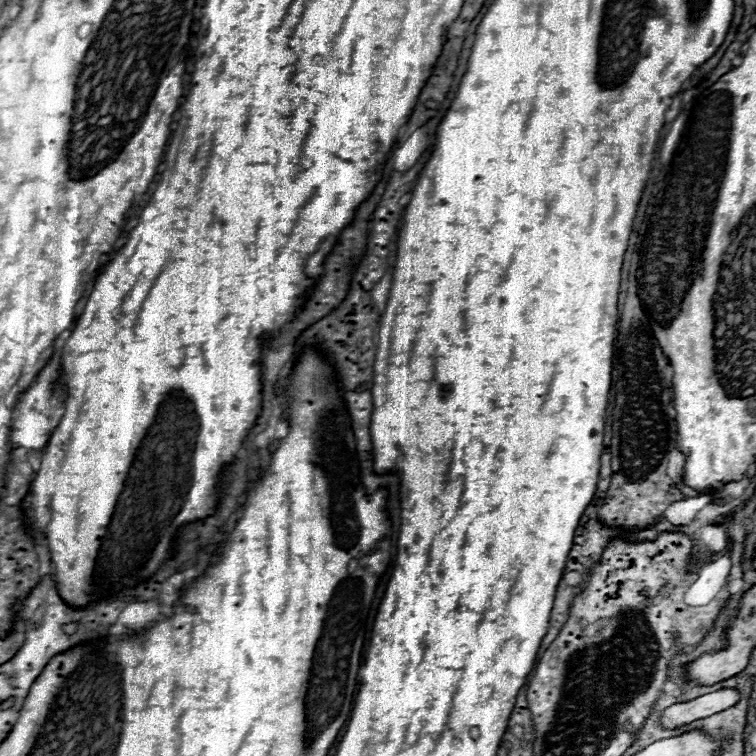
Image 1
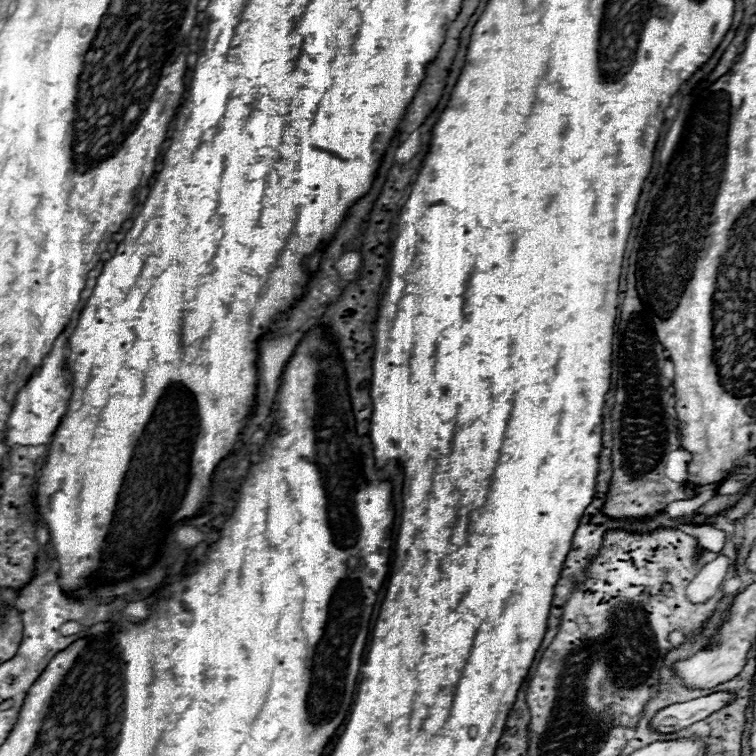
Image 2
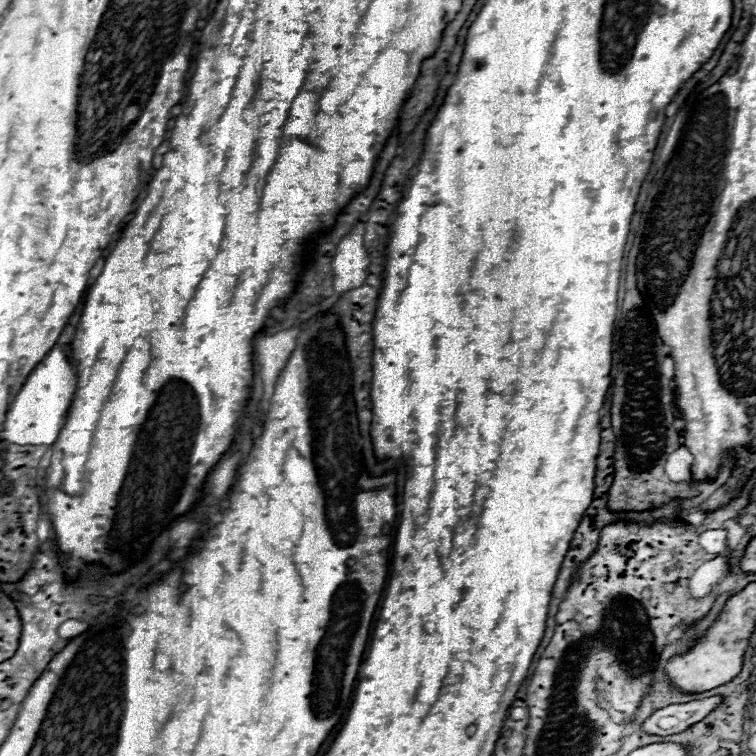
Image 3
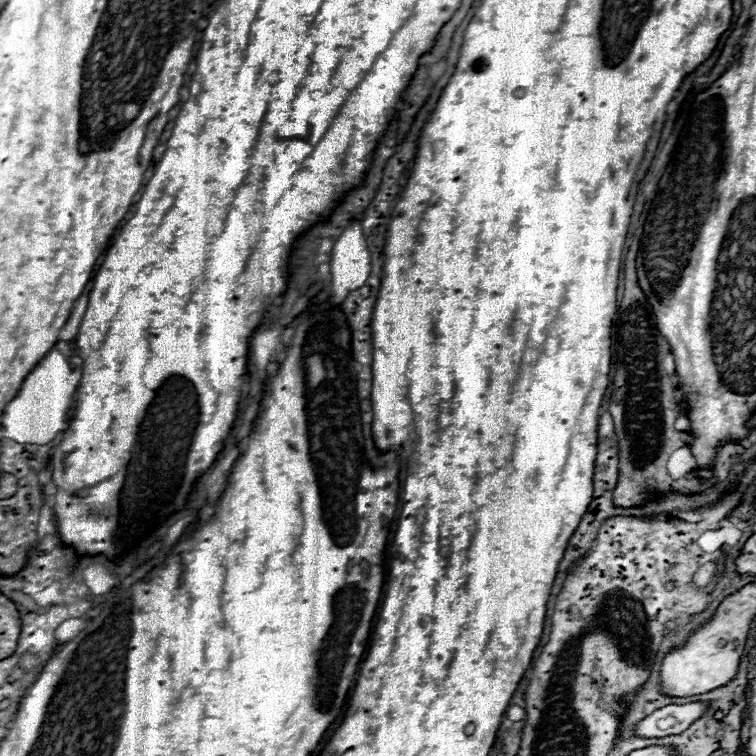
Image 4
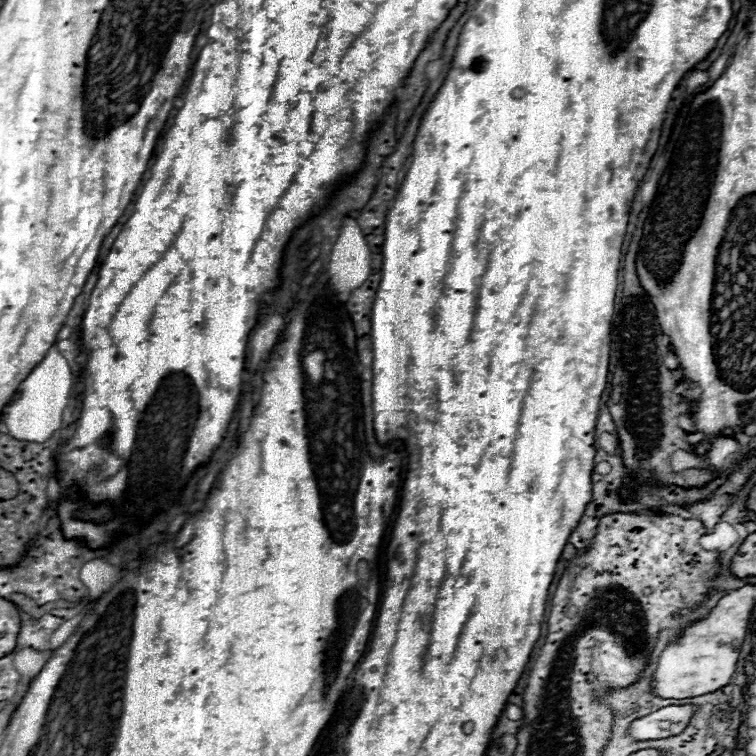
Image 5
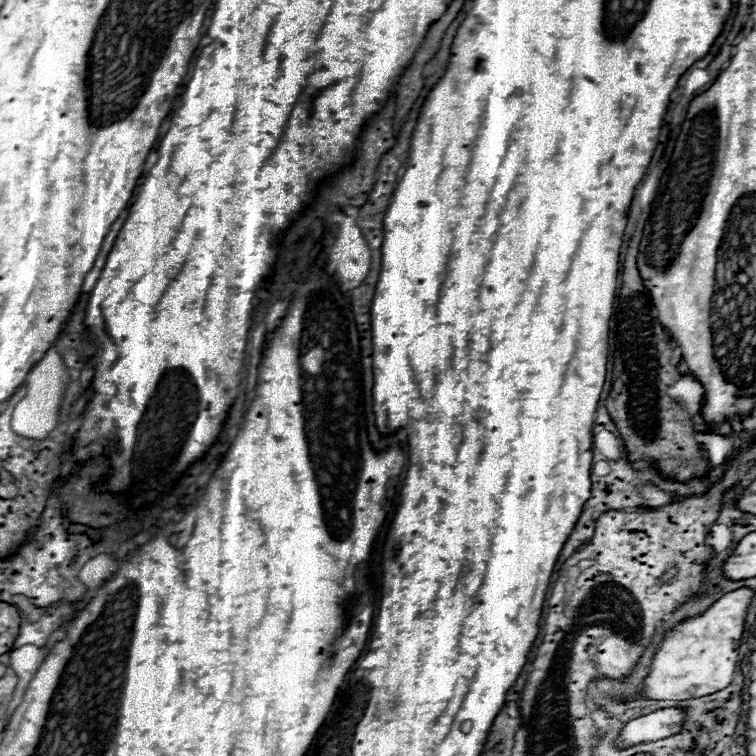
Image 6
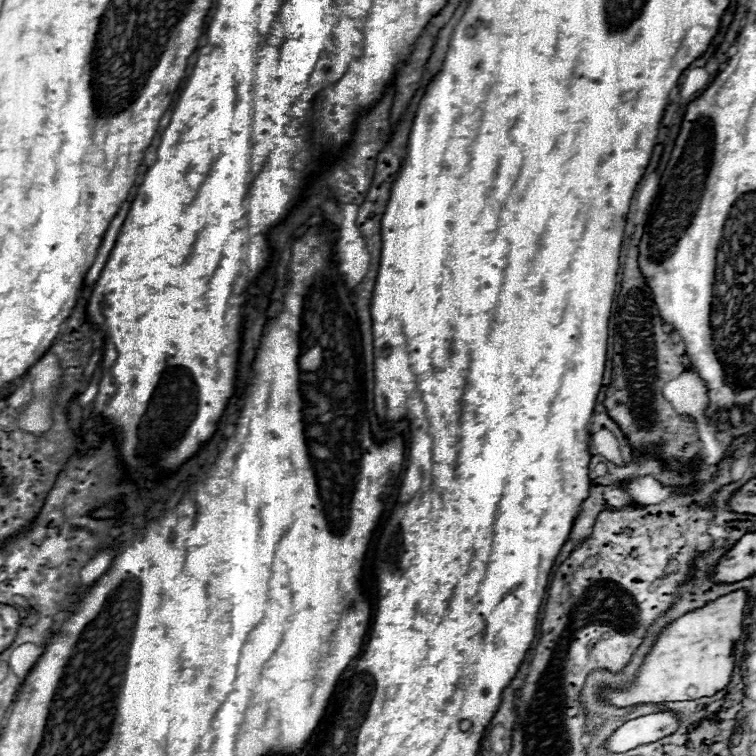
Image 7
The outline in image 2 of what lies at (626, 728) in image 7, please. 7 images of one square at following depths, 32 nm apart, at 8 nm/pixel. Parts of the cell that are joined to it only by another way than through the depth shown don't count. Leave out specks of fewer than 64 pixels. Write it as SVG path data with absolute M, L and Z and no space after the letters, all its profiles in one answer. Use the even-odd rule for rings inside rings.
M714 692L710 696L702 696L702 698L696 698L690 702L672 704L654 716L652 726L660 732L682 730L682 728L694 724L696 720L702 720L704 716L710 716L712 712L718 712L720 708L728 706L734 698L736 696L732 692Z

